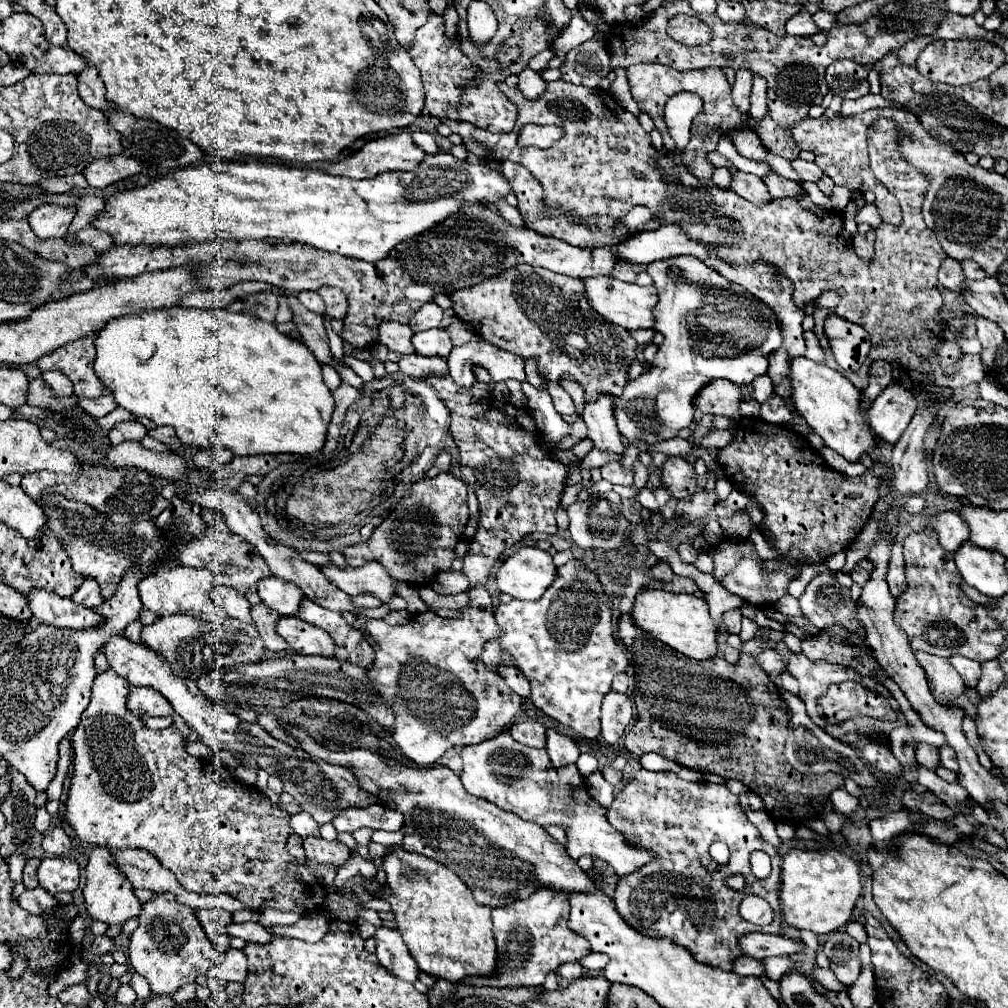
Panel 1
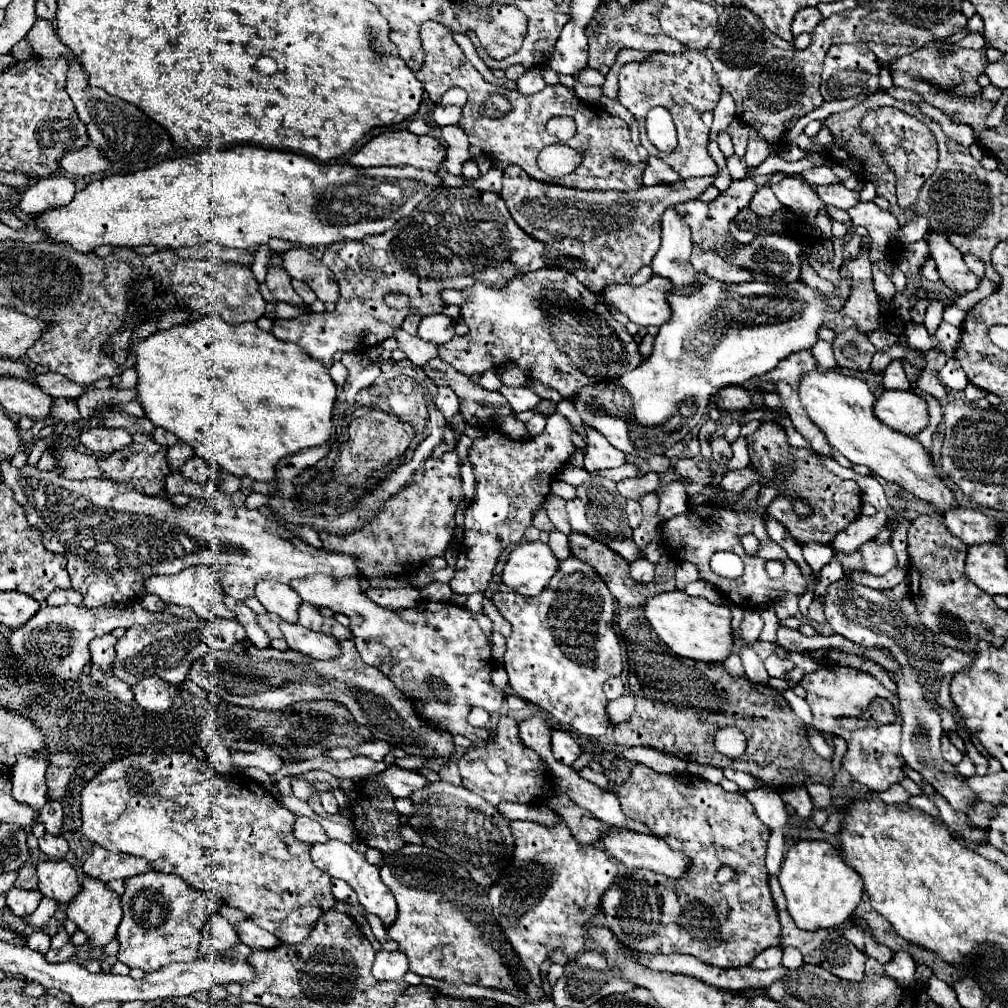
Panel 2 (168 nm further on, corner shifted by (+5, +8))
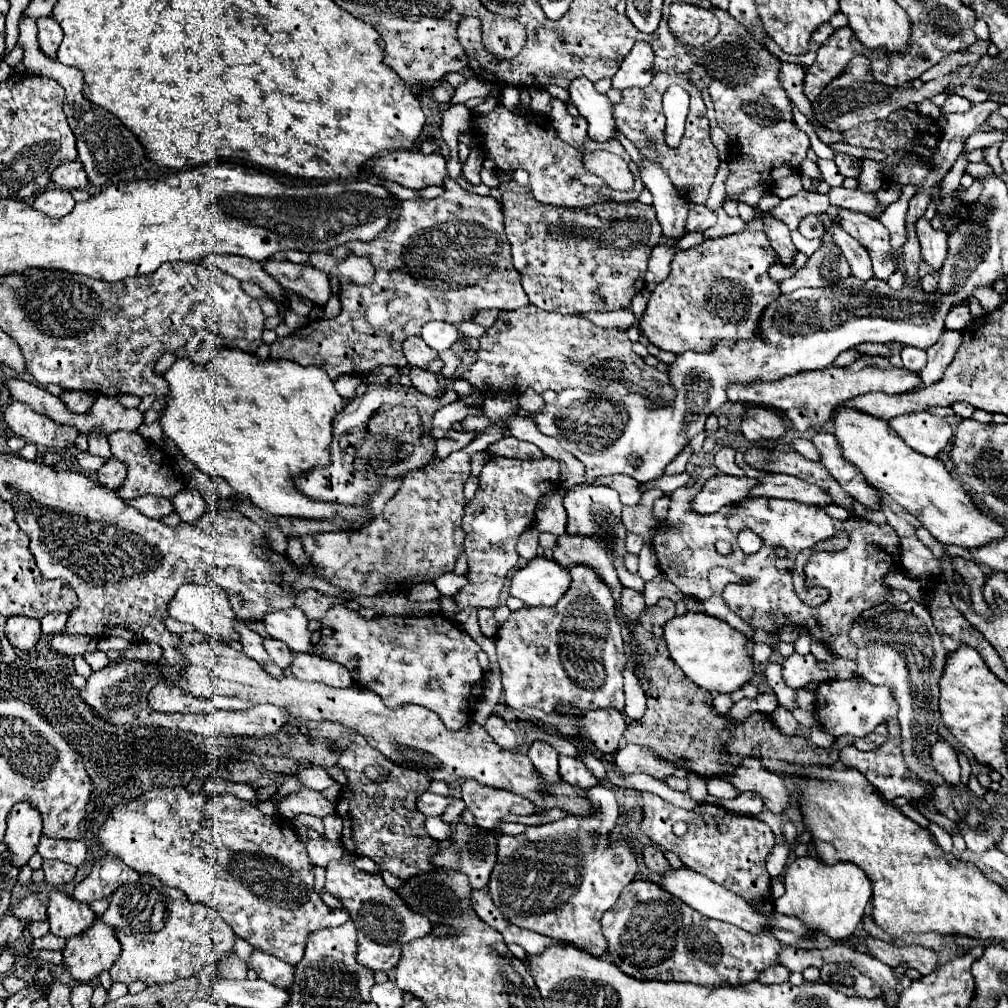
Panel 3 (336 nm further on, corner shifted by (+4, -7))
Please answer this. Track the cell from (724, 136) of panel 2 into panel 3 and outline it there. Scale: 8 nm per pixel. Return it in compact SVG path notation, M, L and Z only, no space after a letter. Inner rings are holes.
M721 162L719 165L719 172L717 172L713 185L711 186L711 194L709 194L709 198L707 198L707 202L705 202L705 206L709 208L709 210L717 210L717 208L721 208L721 204L723 204L723 200L725 200L725 180L727 179L727 174L729 171L728 162Z

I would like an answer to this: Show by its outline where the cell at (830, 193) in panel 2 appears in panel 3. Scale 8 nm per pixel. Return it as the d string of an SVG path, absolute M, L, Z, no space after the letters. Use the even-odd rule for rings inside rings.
M841 210L841 228L869 252L875 278L887 282L889 276L897 270L893 248L889 244L889 230L879 220L869 220L869 216L861 216L859 212L849 210Z

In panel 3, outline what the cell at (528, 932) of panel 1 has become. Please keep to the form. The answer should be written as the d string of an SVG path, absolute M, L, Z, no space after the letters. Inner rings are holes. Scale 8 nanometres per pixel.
M603 786L587 792L595 808L595 814L591 816L565 816L559 822L527 826L519 836L501 834L497 840L497 862L491 870L489 890L493 902L497 904L497 908L501 908L503 916L511 924L533 930L537 934L547 934L549 938L571 942L577 948L599 958L607 950L601 932L601 916L615 906L621 890L629 882L633 882L637 874L637 848L631 846L627 838L611 842L611 832L619 816L619 806L613 792Z

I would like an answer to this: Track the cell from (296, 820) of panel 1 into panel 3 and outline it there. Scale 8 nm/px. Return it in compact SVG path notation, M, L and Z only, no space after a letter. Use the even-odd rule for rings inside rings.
M319 838L319 840L309 840L307 842L307 852L309 852L309 860L315 866L327 866L333 860L341 860L343 856L343 846L337 840L335 844L327 838Z

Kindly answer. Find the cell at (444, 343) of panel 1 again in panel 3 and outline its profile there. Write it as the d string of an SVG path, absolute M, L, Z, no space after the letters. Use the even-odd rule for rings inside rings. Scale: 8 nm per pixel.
M429 322L429 324L425 324L421 338L425 340L427 346L435 348L437 352L441 352L441 350L451 348L457 342L459 332L449 322Z

